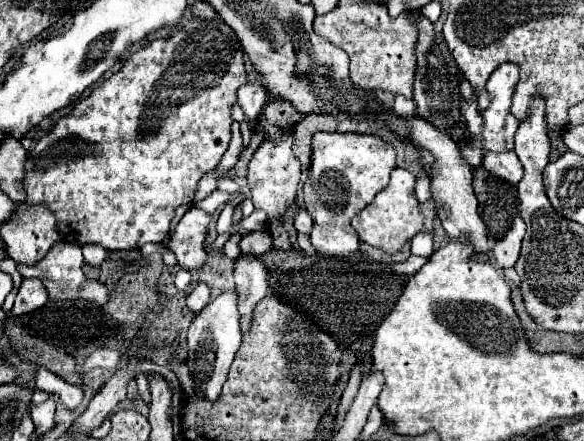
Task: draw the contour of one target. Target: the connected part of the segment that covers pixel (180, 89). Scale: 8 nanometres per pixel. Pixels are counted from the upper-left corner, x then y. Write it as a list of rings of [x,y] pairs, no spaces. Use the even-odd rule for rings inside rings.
[[[193,18],[189,22],[179,24],[169,38],[157,38],[149,44],[145,44],[141,50],[127,56],[123,68],[109,76],[101,86],[97,86],[87,98],[83,98],[67,116],[59,118],[57,124],[35,144],[35,148],[29,152],[29,158],[25,162],[25,192],[27,192],[27,204],[45,204],[51,208],[51,212],[57,216],[59,234],[69,244],[101,244],[109,250],[131,250],[141,248],[147,242],[163,242],[169,234],[169,224],[175,218],[175,210],[183,204],[191,204],[197,192],[197,184],[201,176],[209,170],[213,170],[221,156],[225,154],[229,140],[231,140],[231,108],[237,102],[237,88],[247,82],[247,70],[245,70],[245,56],[241,42],[237,34],[219,18],[207,20],[207,18]]]

